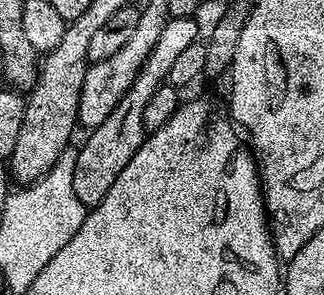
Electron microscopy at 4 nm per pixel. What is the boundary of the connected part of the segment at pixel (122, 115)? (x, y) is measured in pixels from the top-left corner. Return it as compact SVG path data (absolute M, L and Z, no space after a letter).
M195 17L168 19L165 30L161 30L153 45L153 50L149 50L149 58L145 58L137 78L133 78L133 86L125 90L125 98L121 98L121 102L113 106L113 114L109 114L109 118L105 118L101 126L90 129L88 136L91 137L83 145L78 145L73 166L73 194L81 198L88 210L96 208L105 194L109 194L109 186L117 182L117 174L121 174L121 170L129 166L129 158L133 158L133 154L137 154L137 150L143 145L145 102L149 102L149 98L153 98L153 94L167 80L173 61L199 39Z

